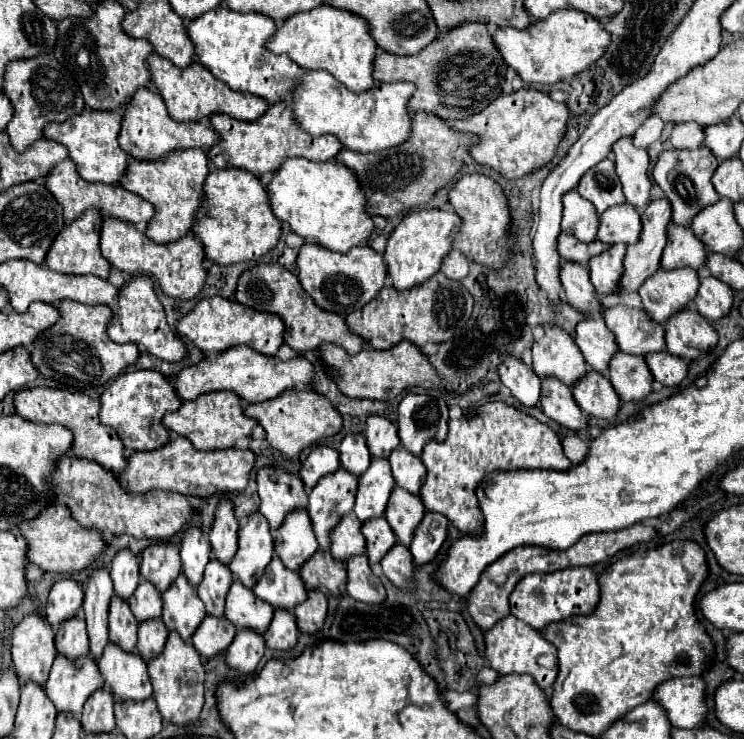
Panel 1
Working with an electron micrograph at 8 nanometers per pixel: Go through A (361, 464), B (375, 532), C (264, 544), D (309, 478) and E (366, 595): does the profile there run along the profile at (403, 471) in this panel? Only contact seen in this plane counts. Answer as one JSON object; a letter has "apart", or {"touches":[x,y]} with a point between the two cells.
{"A":"apart","B":"apart","C":"apart","D":"apart","E":"apart"}

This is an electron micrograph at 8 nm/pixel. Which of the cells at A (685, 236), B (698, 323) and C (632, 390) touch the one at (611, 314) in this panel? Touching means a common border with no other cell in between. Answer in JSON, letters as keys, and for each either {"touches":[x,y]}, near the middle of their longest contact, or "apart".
{"A":"apart","B":{"touches":[664,337]},"C":{"touches":[632,354]}}

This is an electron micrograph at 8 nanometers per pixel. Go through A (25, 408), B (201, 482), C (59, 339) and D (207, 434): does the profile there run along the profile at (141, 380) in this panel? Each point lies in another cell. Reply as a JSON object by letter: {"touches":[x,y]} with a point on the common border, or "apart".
{"A":{"touches":[111,427]},"B":{"touches":[153,449]},"C":{"touches":[114,379]},"D":{"touches":[164,417]}}

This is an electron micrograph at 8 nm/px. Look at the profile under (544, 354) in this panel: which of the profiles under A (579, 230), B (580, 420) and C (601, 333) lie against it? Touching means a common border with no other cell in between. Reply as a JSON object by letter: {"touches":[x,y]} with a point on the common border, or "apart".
{"A":"apart","B":{"touches":[559,381]},"C":{"touches":[581,352]}}

